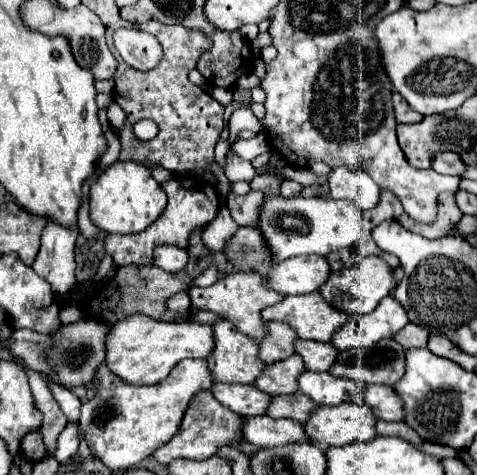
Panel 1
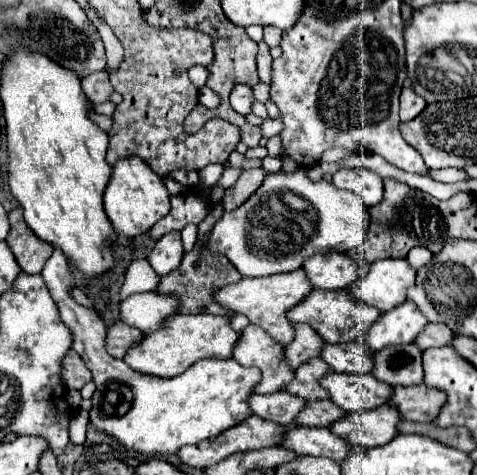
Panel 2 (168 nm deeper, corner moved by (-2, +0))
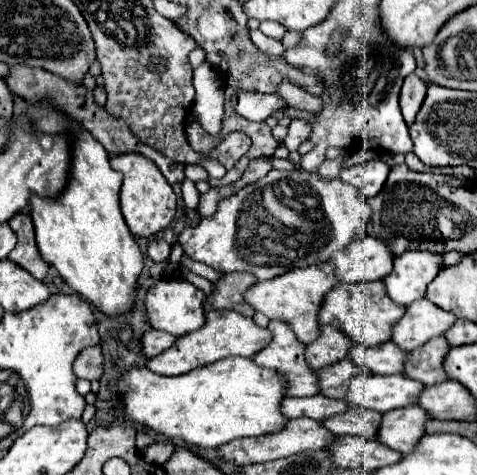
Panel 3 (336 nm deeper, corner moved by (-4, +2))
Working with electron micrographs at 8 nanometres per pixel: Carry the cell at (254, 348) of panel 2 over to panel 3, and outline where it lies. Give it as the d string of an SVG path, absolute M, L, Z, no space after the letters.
M270 322L272 342L254 356L254 362L266 368L280 370L288 378L288 396L314 396L320 392L316 370L304 358L306 344L292 334L284 322Z

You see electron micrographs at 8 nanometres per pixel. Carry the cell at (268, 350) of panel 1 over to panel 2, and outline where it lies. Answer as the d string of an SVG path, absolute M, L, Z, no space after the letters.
M294 324L294 340L284 346L284 360L294 370L298 364L316 358L324 340L308 326L308 324Z

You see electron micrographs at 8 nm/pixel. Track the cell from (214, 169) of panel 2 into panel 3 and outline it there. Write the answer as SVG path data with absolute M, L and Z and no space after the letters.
M188 164L188 166L184 166L184 176L192 182L198 182L198 180L206 180L208 172L198 164Z

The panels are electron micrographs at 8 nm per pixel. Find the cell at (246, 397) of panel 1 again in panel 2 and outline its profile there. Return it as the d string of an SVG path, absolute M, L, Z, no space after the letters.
M284 390L274 394L252 394L248 398L248 406L252 414L276 422L276 424L292 424L294 416L300 412L306 400L292 396Z

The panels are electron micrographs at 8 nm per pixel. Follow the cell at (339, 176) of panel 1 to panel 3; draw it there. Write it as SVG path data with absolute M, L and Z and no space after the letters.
M370 160L370 162L364 162L364 164L342 168L340 178L344 182L356 186L364 198L370 198L370 196L376 196L382 190L382 186L388 178L388 172L390 172L390 166L386 162Z

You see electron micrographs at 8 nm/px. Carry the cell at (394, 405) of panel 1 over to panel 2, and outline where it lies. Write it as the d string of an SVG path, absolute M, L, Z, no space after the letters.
M394 386L388 400L388 404L400 412L402 420L412 422L432 422L444 402L446 396L442 396L442 392L426 386Z

